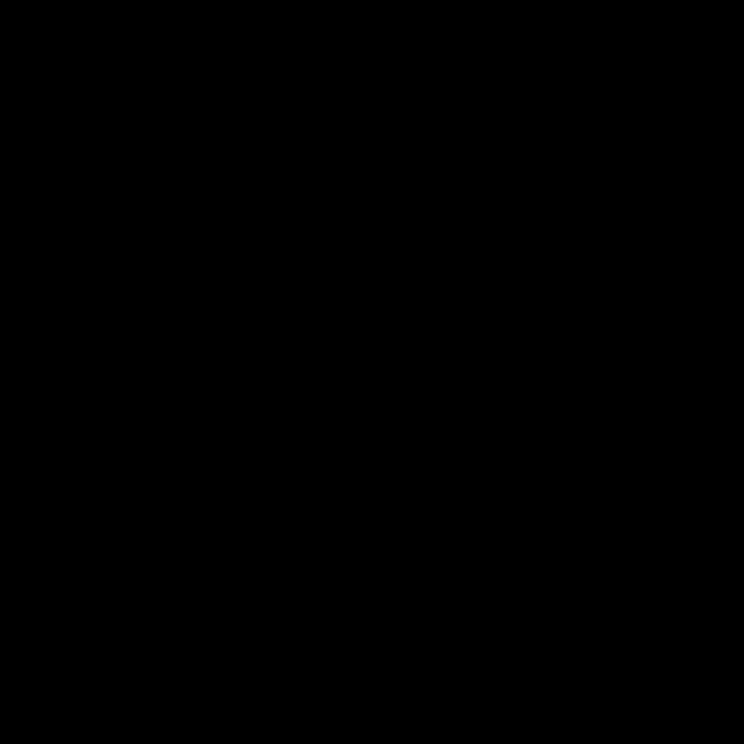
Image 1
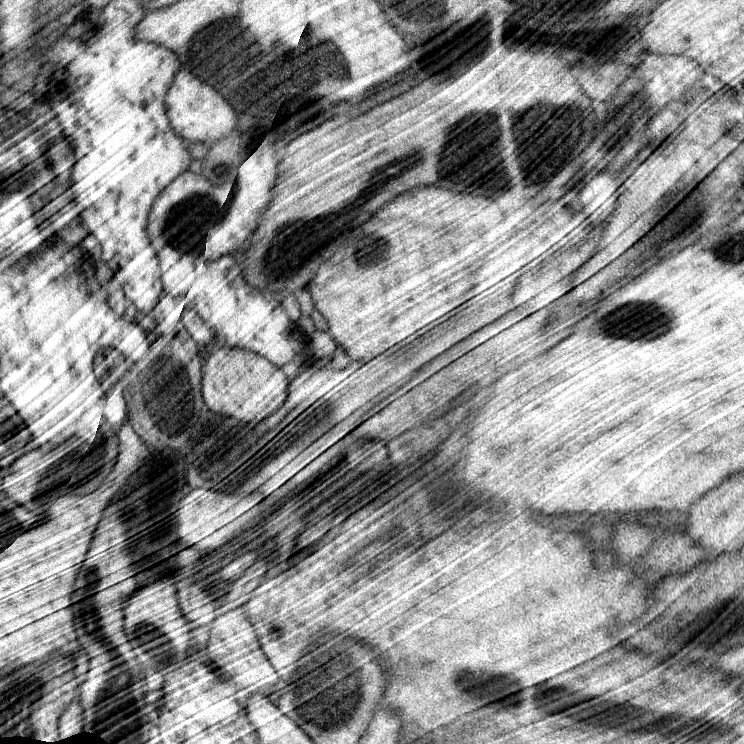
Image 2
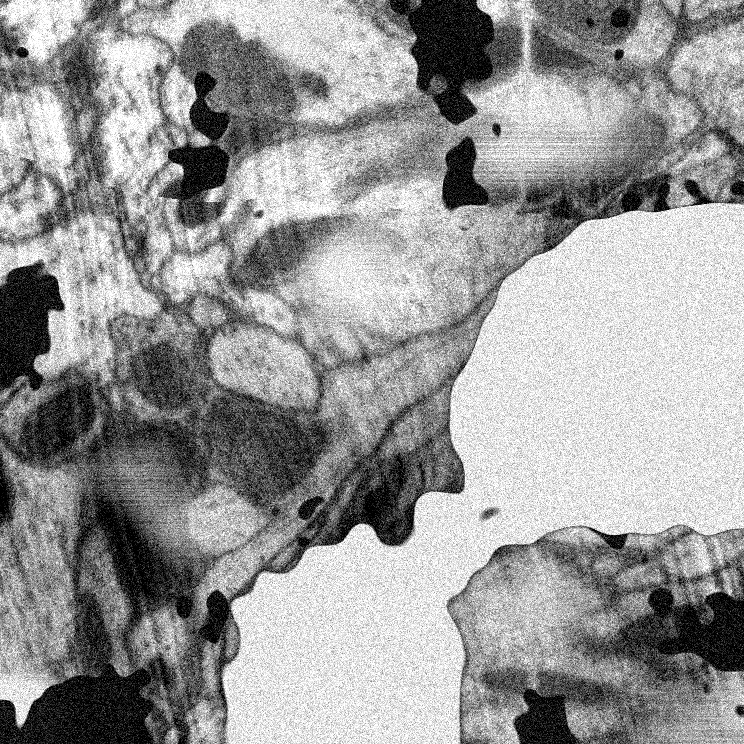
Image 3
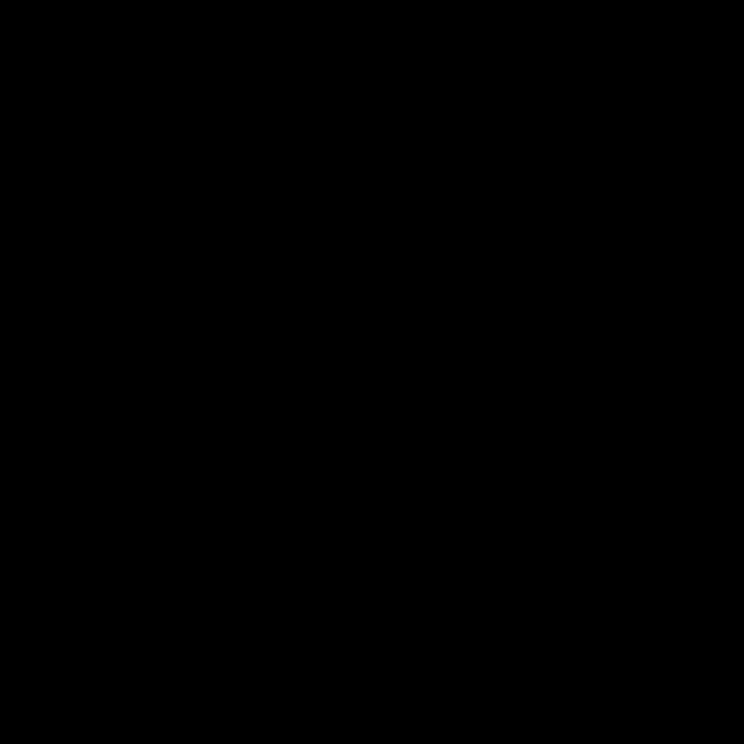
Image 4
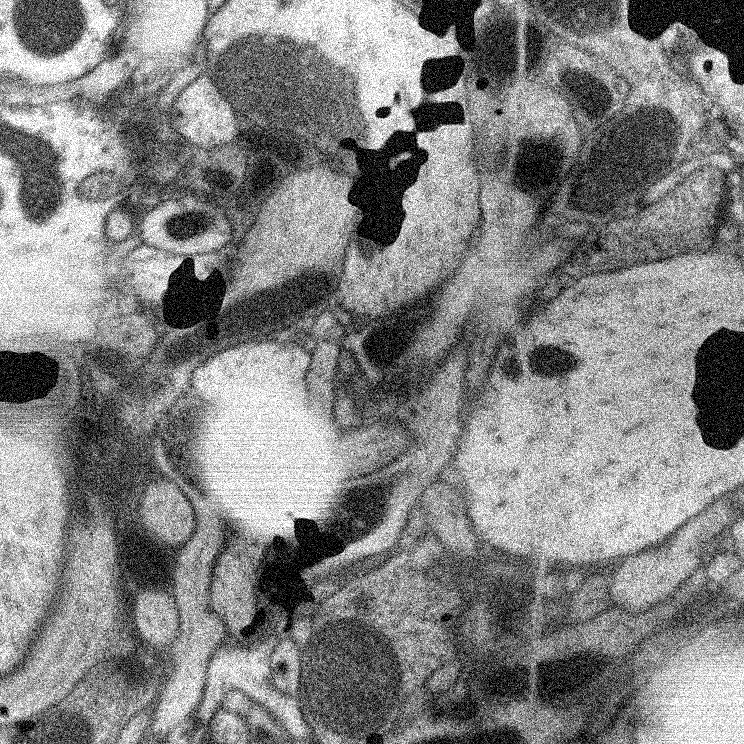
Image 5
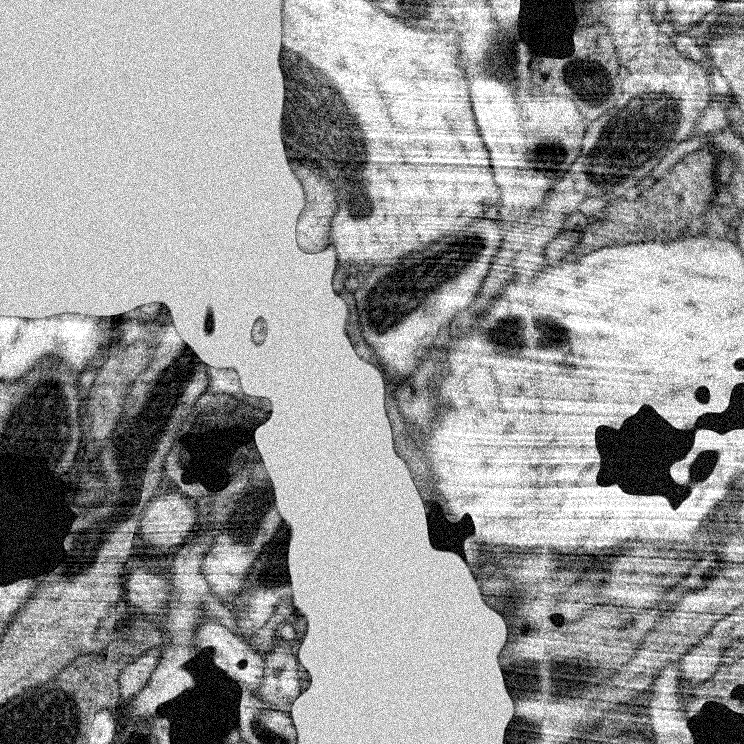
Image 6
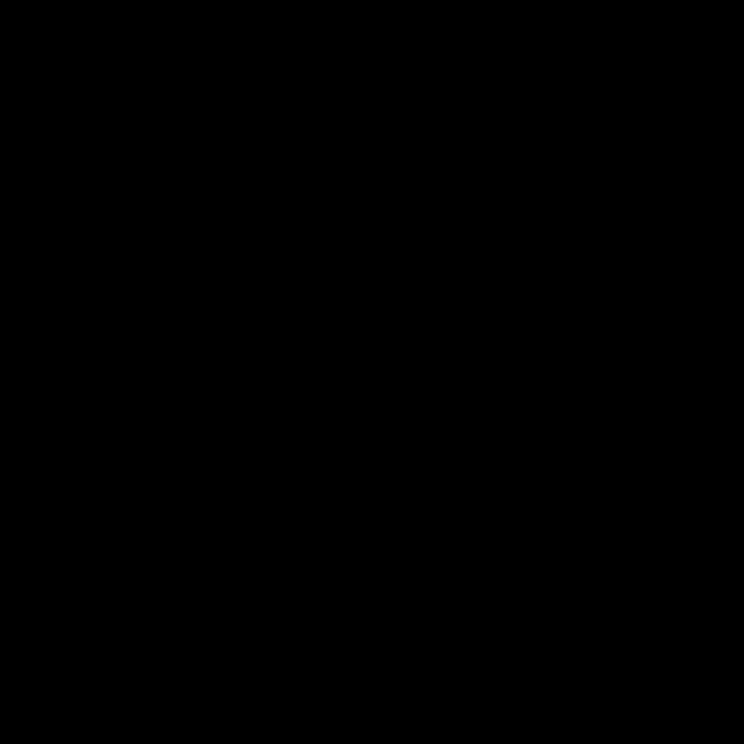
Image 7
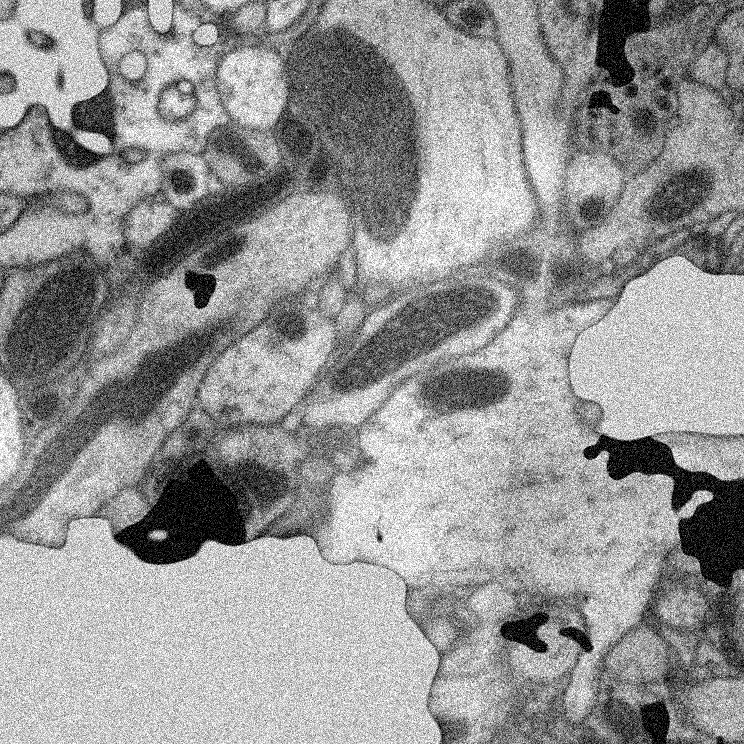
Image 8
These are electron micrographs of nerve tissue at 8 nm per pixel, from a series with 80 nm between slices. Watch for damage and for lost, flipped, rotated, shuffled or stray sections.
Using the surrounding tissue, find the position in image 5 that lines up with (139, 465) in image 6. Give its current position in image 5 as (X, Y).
(137, 415)

